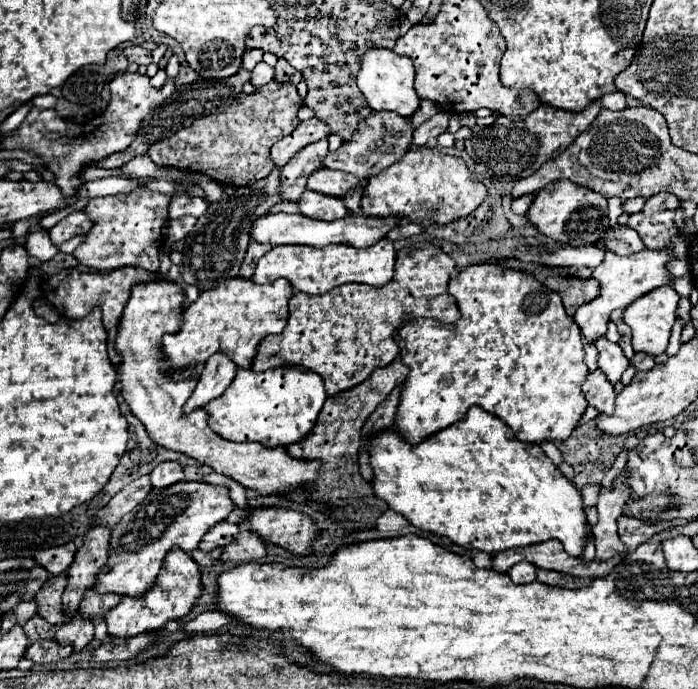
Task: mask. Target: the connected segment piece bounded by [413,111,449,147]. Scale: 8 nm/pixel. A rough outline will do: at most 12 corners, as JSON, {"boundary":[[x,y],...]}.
{"boundary":[[439,111],[413,133],[413,145],[421,147],[437,139],[449,127],[449,113]]}

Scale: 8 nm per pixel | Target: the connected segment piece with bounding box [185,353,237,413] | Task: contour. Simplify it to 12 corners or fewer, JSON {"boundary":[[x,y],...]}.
{"boundary":[[225,353],[209,357],[185,413],[221,395],[237,365]]}

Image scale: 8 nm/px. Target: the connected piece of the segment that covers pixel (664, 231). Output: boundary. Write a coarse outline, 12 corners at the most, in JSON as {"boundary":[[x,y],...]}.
{"boundary":[[653,195],[627,227],[645,247],[665,247],[673,235],[675,195]]}

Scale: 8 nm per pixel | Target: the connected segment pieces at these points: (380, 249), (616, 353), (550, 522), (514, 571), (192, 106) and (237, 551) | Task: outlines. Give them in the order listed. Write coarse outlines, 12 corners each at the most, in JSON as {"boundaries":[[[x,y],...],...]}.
{"boundaries":[[[279,245],[257,261],[255,283],[289,279],[323,295],[343,283],[383,287],[395,247]],[[599,337],[599,369],[617,383],[629,359],[617,343]],[[477,405],[367,437],[375,495],[491,555],[581,557],[579,491]],[[517,563],[509,577],[513,583],[533,583],[537,567],[533,563]],[[251,71],[203,79],[177,91],[123,153],[93,163],[117,169],[195,117],[225,111]],[[243,529],[223,547],[221,561],[245,563],[267,555],[267,543]]]}

